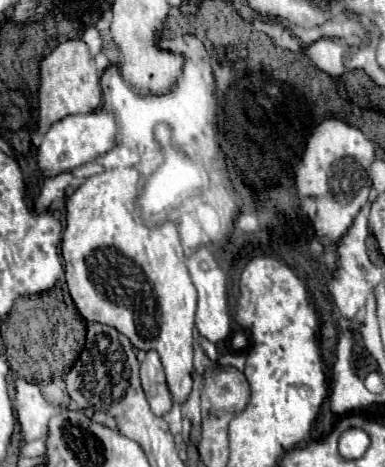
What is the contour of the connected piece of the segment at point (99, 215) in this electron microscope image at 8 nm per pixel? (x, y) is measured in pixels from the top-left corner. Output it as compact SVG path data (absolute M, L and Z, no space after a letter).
M128 167L128 169L108 169L104 173L98 173L98 175L92 175L88 177L66 201L66 229L64 229L64 235L62 235L62 257L64 257L64 263L66 263L66 281L68 281L68 289L70 289L70 295L80 311L80 315L86 319L86 321L98 321L98 323L106 323L106 325L112 325L116 327L120 333L124 333L130 343L136 347L136 349L142 349L142 351L158 351L160 355L160 361L164 365L164 371L166 371L166 381L168 381L168 389L170 389L170 395L172 395L172 401L174 403L184 403L192 391L192 331L194 331L194 285L190 281L190 275L188 275L188 269L186 269L186 257L184 257L184 251L182 251L182 245L180 245L180 235L178 235L178 229L174 223L164 223L162 227L146 227L138 217L136 217L136 195L138 195L138 179L140 179L140 173L134 169L134 167Z

